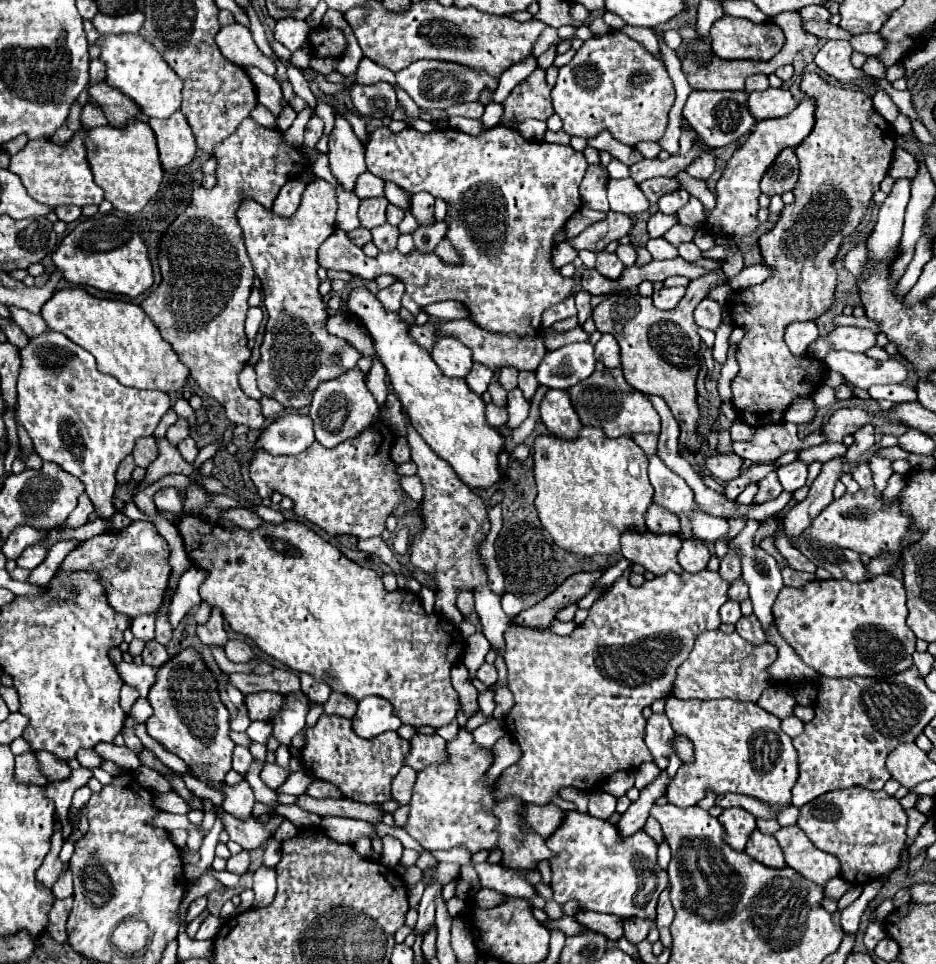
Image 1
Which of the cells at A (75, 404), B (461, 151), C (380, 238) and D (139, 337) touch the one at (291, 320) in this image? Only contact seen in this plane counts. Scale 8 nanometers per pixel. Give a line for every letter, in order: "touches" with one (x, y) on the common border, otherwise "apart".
A: apart
B: touches (319, 248)
C: apart
D: apart

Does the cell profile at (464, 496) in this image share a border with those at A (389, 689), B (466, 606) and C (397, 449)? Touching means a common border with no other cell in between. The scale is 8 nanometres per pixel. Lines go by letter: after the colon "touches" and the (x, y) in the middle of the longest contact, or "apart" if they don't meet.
A: touches (445, 618)
B: touches (456, 603)
C: touches (409, 447)

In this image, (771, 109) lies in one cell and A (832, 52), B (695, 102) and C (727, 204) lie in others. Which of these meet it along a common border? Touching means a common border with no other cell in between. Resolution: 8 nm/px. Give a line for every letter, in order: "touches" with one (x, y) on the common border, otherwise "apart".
A: apart
B: touches (749, 108)
C: touches (779, 117)

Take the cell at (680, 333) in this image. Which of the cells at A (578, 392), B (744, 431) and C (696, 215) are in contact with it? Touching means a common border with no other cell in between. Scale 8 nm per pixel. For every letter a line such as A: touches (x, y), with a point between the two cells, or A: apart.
A: touches (629, 383)
B: apart
C: apart

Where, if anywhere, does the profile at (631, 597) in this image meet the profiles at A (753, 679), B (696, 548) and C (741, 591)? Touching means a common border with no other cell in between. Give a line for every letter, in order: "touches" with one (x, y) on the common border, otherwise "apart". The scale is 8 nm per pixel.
A: touches (687, 656)
B: touches (694, 572)
C: touches (728, 590)

